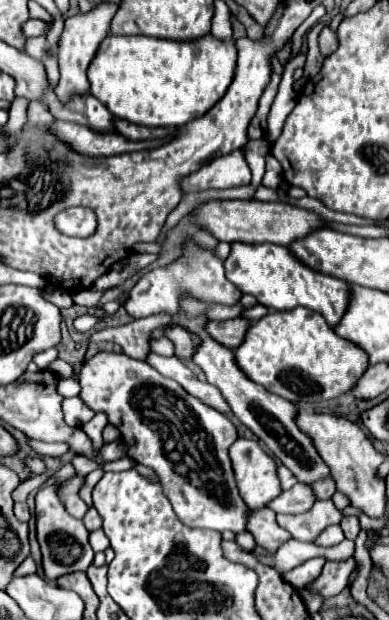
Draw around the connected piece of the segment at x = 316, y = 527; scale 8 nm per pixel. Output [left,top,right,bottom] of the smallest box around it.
[279,499,363,541]

